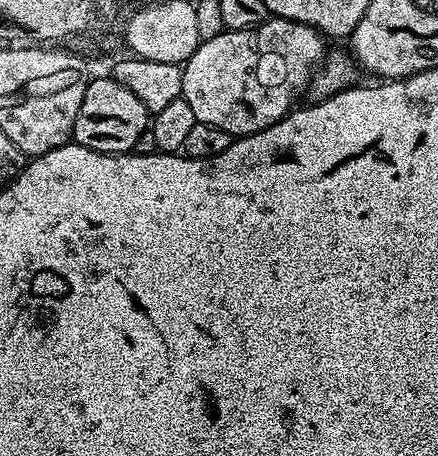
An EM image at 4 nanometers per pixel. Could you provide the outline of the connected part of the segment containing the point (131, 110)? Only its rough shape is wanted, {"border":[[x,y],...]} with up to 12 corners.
{"border":[[110,75],[88,80],[74,144],[129,153],[147,108]]}

